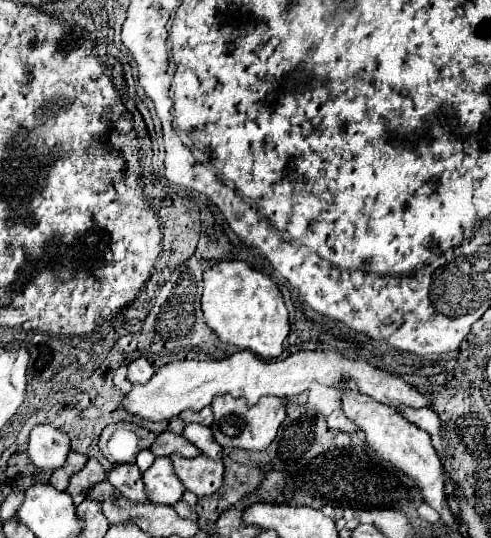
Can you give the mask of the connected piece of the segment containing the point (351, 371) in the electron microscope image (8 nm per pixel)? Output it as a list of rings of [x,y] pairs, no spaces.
[[[243,350],[235,352],[233,356],[225,360],[183,360],[183,362],[171,362],[161,366],[153,378],[147,384],[135,384],[129,394],[121,400],[121,408],[137,416],[141,420],[149,422],[161,422],[169,420],[173,416],[179,416],[185,410],[199,412],[205,406],[211,404],[213,398],[231,394],[231,396],[245,396],[247,404],[255,404],[263,396],[279,396],[289,398],[295,394],[305,392],[313,382],[319,382],[323,386],[339,388],[347,382],[355,382],[361,394],[371,396],[373,400],[399,408],[399,406],[411,406],[421,408],[429,406],[431,402],[419,394],[415,388],[411,388],[407,382],[403,382],[395,374],[387,374],[367,362],[357,362],[351,358],[341,356],[339,352],[297,352],[283,360],[263,360],[257,358],[253,352]]]

